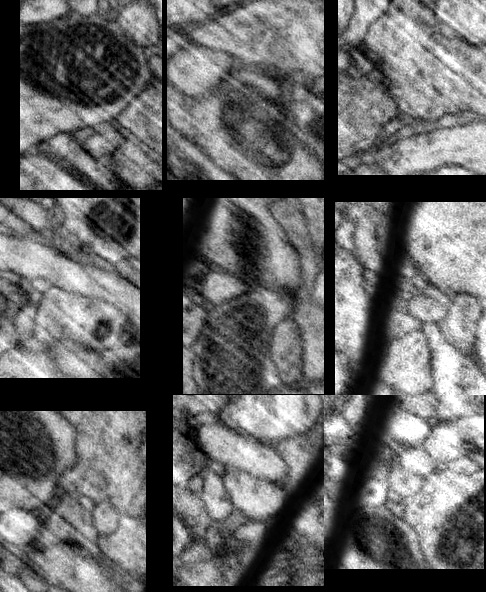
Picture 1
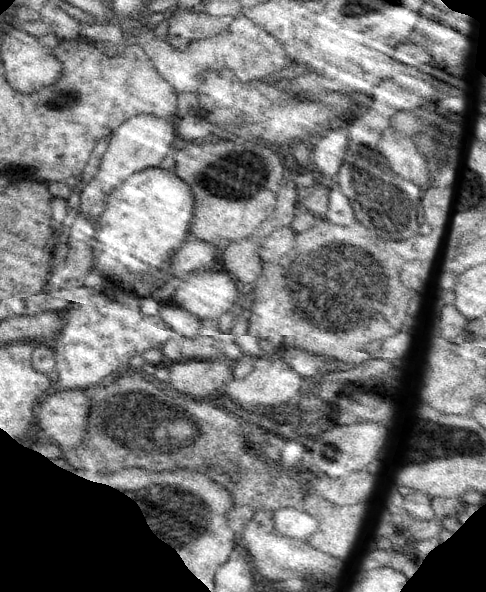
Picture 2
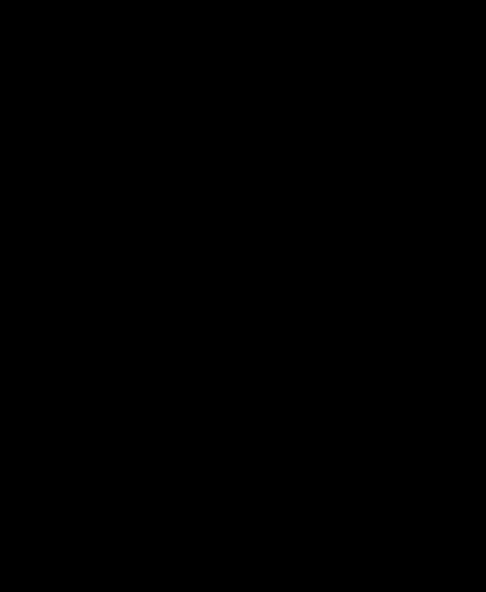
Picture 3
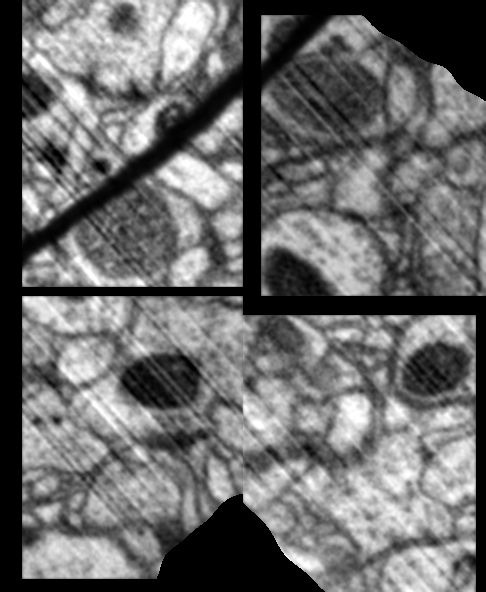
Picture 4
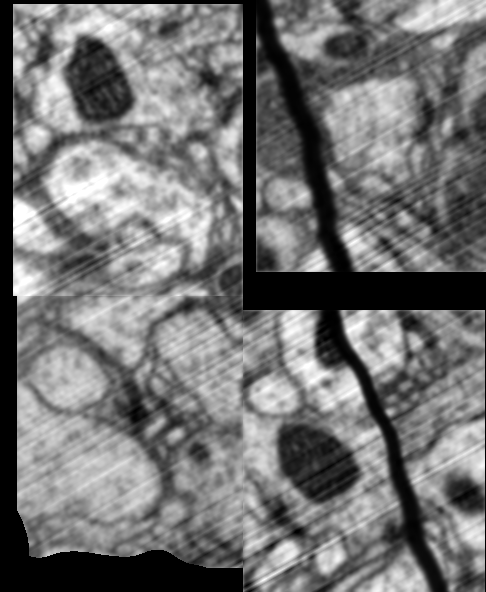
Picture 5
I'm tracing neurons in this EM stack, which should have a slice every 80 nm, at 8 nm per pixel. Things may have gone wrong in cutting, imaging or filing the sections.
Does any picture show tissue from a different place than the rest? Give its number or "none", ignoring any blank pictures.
none

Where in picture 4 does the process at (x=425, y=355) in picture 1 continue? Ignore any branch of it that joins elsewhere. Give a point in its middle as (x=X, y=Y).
(x=40, y=434)

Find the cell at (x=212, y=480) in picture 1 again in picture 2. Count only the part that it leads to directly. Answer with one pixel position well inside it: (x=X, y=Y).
(x=185, y=323)

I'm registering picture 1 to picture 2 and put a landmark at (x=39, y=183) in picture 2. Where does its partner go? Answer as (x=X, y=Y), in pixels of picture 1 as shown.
(x=383, y=99)

